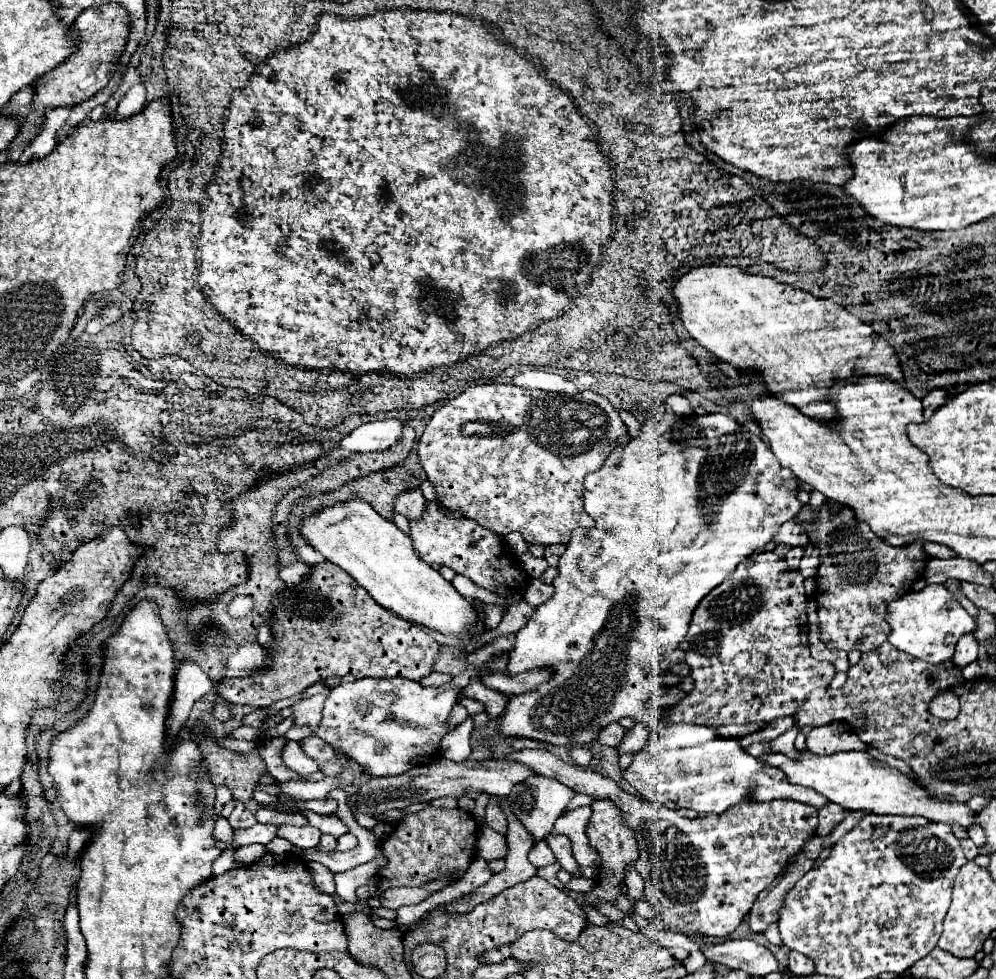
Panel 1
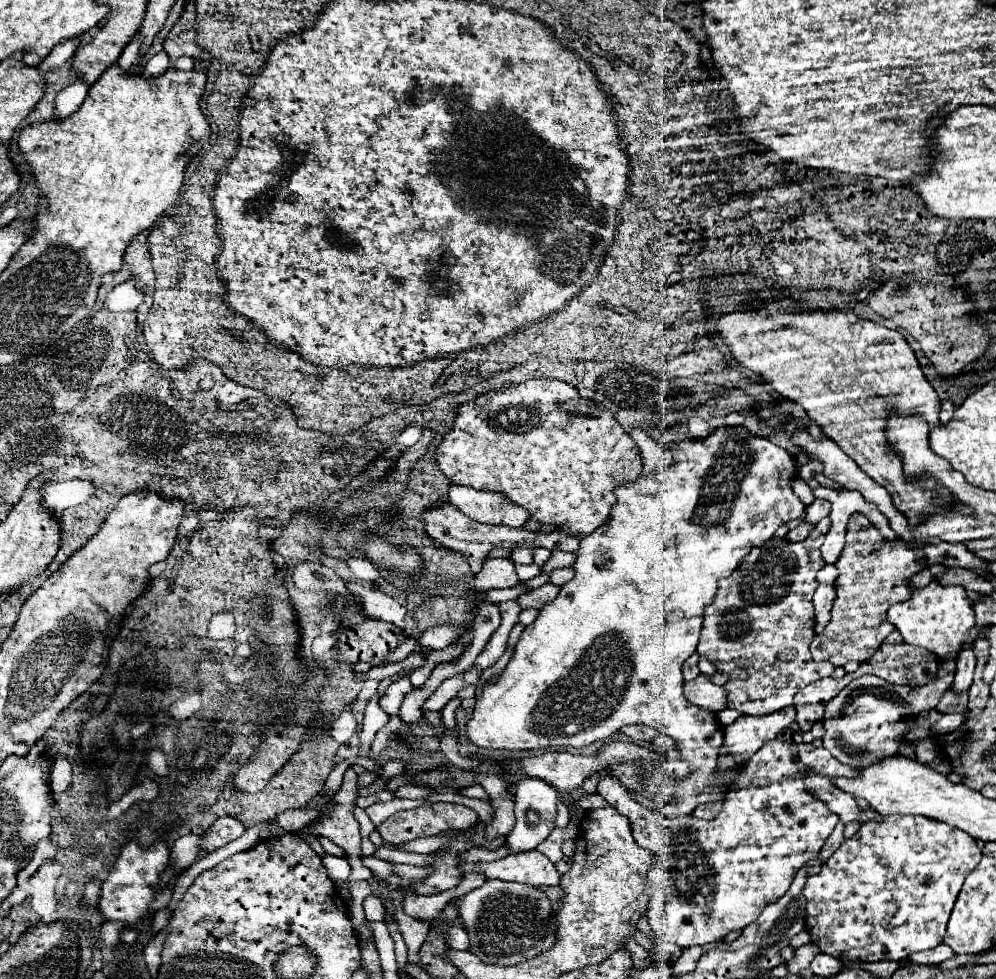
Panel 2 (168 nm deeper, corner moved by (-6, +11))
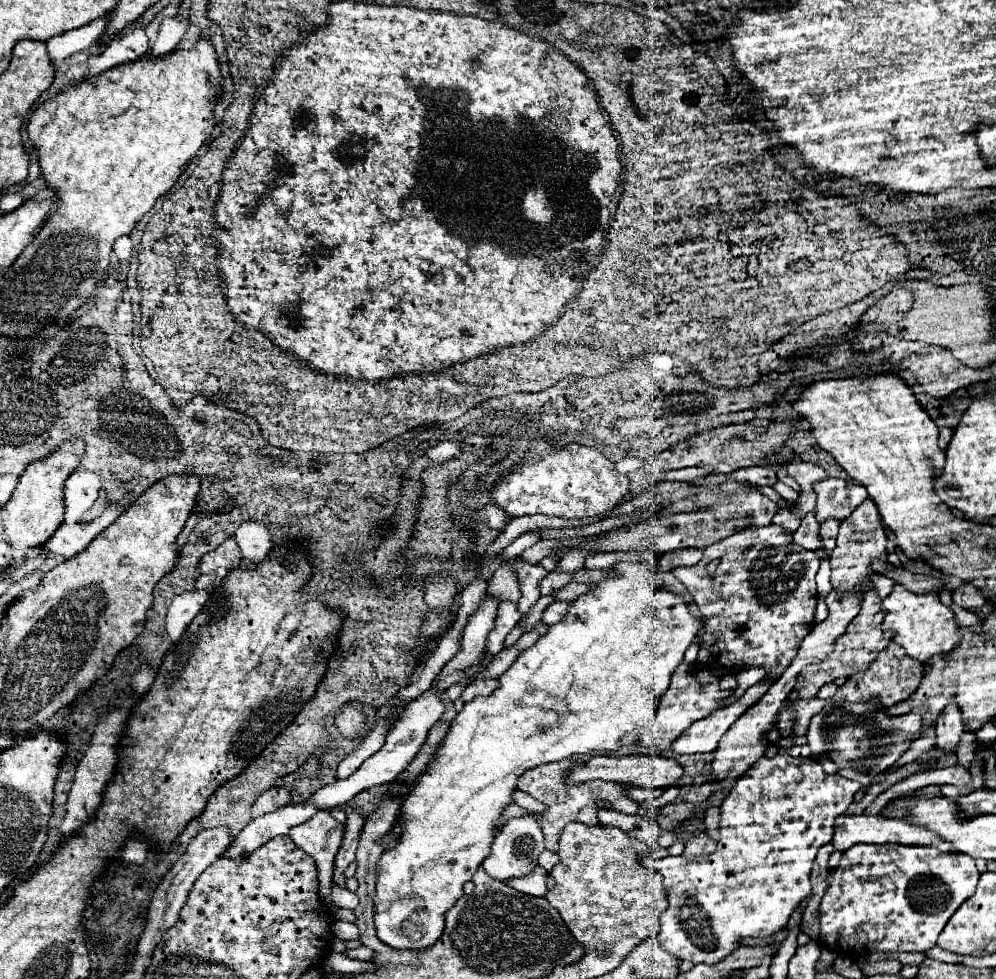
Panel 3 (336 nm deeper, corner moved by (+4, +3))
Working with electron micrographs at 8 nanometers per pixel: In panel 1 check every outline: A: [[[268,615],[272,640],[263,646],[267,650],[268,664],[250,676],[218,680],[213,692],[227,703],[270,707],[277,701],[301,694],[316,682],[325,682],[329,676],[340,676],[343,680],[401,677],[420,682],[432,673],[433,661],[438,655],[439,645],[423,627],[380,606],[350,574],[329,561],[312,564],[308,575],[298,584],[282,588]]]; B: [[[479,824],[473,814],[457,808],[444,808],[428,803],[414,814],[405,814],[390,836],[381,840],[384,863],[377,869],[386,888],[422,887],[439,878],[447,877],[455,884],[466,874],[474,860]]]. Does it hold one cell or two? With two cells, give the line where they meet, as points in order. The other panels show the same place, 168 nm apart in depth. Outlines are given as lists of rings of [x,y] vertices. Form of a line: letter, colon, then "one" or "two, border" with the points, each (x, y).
A: one
B: one

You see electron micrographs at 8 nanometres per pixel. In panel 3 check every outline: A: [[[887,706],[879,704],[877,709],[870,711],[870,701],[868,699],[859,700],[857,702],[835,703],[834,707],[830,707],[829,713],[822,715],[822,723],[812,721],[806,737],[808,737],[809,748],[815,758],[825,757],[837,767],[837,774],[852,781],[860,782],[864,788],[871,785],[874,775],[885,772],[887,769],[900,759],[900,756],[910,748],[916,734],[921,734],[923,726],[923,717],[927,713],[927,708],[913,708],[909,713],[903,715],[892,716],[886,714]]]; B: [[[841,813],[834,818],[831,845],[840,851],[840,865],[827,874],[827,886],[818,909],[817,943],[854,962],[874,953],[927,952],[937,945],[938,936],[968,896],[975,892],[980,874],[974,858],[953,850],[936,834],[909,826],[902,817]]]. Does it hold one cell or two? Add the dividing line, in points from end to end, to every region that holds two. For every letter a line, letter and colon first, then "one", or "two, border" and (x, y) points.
A: one
B: two, border (953, 851), (943, 851), (936, 845), (897, 842), (875, 845), (858, 842), (841, 852)

